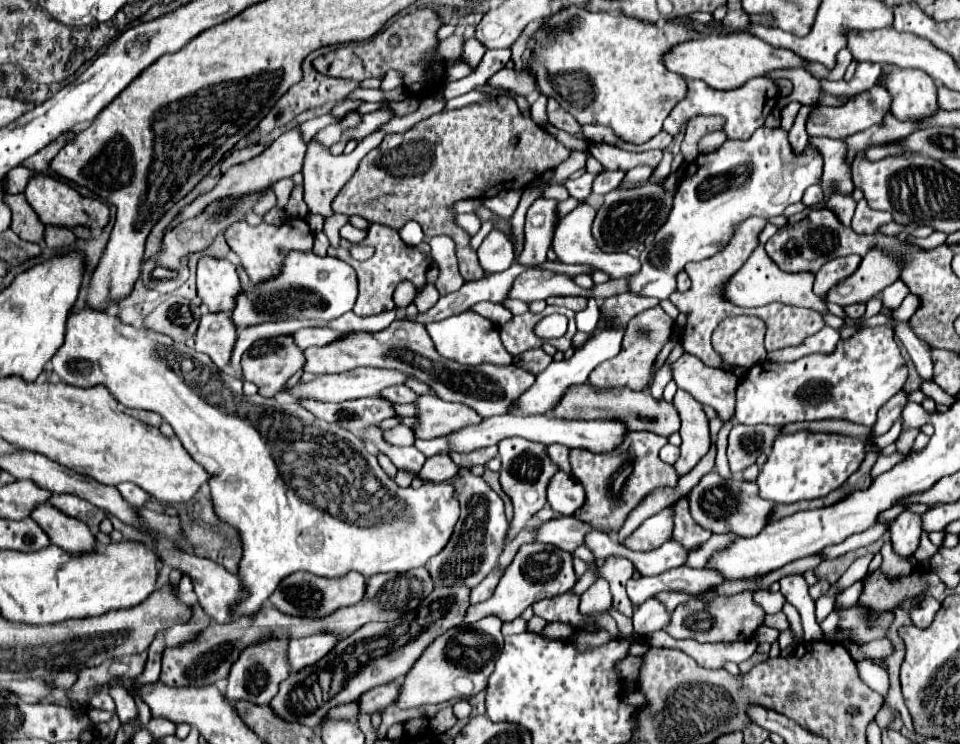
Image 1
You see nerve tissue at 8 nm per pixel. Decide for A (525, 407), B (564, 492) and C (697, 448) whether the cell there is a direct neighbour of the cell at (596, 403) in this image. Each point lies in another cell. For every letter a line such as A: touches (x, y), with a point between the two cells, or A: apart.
A: touches (565, 393)
B: apart
C: touches (678, 415)

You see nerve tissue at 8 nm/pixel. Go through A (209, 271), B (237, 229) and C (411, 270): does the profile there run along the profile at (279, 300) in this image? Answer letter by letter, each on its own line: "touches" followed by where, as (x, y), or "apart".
A: touches (234, 301)
B: touches (281, 264)
C: touches (355, 274)

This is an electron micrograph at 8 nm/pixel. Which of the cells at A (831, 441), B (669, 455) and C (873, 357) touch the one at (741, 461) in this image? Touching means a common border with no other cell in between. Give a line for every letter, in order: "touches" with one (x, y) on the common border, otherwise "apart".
A: touches (773, 442)
B: apart
C: touches (759, 423)

